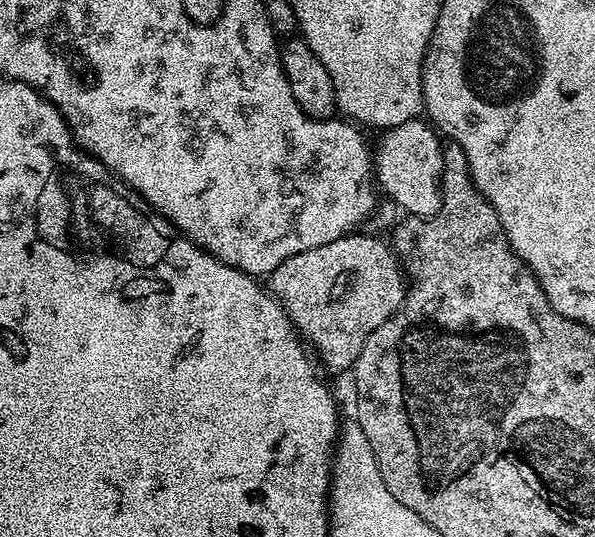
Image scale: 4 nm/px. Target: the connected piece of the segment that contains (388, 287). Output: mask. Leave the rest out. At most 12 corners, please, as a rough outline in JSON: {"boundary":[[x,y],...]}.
{"boundary":[[348,234],[285,258],[269,291],[335,372],[402,309],[394,247]]}

